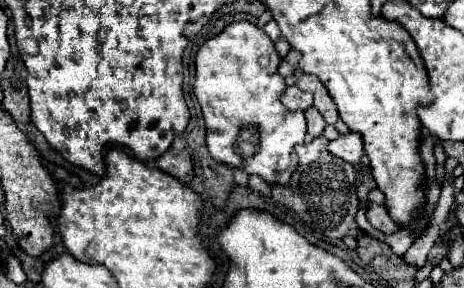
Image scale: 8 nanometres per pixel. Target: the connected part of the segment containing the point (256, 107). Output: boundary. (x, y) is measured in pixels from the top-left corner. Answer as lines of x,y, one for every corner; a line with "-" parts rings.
232,21
222,33
208,39
196,53
196,81
194,95
202,107
206,121
206,145
216,161
256,173
268,183
286,185
298,165
294,145
304,143
306,119
304,111
288,111
280,103
280,95
286,89
284,79
278,75
280,55
274,49
270,37
250,21

